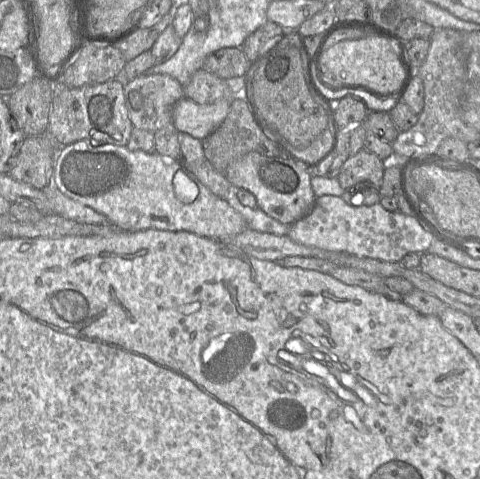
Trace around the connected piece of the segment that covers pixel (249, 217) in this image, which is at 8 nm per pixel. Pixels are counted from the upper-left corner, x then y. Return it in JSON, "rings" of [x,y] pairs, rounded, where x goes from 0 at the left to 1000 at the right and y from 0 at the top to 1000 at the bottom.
{"rings":[[[481,386],[479,399],[473,403],[469,418],[488,438],[504,449],[515,466],[517,476],[579,493],[598,491],[604,470],[569,457],[540,432],[525,436],[504,428],[494,413],[492,403],[496,395],[500,392],[492,392]]]}

